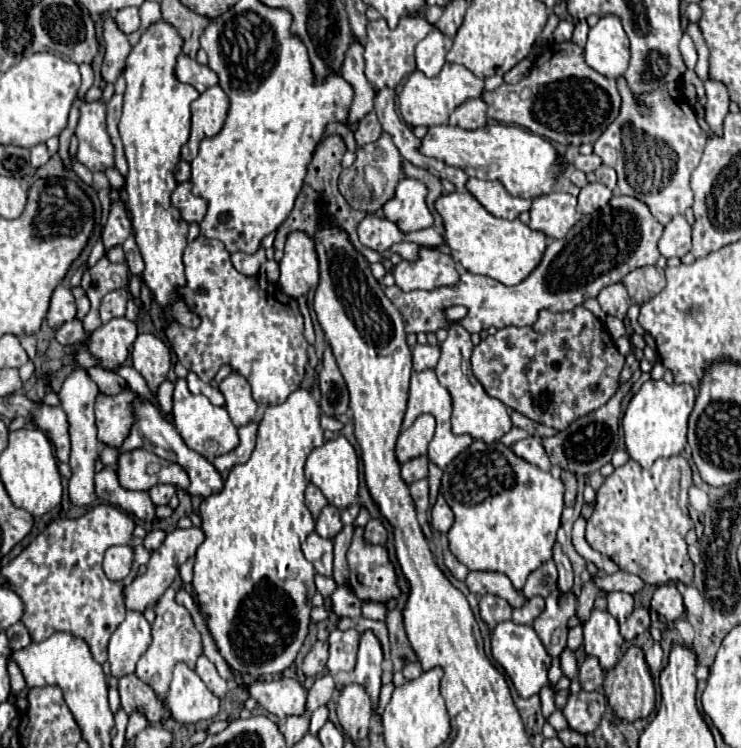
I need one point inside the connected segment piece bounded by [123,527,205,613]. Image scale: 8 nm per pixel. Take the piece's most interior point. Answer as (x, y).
(144, 592)

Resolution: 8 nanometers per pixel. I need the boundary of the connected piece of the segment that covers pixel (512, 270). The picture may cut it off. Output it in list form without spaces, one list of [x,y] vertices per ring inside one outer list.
[[[453,191],[453,193],[441,195],[435,201],[435,209],[443,217],[445,243],[451,249],[451,257],[455,261],[459,261],[469,273],[493,277],[493,279],[501,281],[503,285],[517,285],[519,281],[523,281],[523,277],[527,277],[531,273],[531,269],[535,269],[535,265],[539,265],[539,261],[543,257],[543,251],[545,251],[545,233],[529,229],[519,219],[509,221],[509,219],[497,219],[497,217],[493,217],[469,191]]]

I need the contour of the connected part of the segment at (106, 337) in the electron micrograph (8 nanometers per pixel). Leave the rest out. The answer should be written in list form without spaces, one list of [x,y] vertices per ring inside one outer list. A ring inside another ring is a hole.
[[[125,317],[111,319],[109,323],[95,329],[95,333],[89,335],[87,351],[97,357],[99,367],[107,371],[119,369],[137,337],[137,327],[133,321],[127,321]]]

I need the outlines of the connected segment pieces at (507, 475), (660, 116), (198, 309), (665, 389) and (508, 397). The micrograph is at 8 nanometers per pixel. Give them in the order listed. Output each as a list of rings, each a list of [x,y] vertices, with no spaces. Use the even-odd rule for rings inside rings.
[[[473,441],[473,445],[467,451],[463,451],[447,465],[439,491],[455,513],[455,521],[447,533],[449,549],[471,571],[505,573],[511,579],[513,587],[521,589],[527,581],[527,575],[551,559],[551,549],[563,511],[563,483],[561,479],[555,479],[551,473],[541,471],[539,467],[523,461],[503,443],[487,447],[481,441]],[[467,477],[471,477],[471,487],[477,493],[469,491],[469,483],[465,487]]]
[[[619,77],[617,85],[619,85],[621,99],[623,99],[621,113],[607,127],[607,131],[595,141],[595,145],[593,145],[595,147],[595,155],[601,157],[603,165],[611,165],[617,171],[619,191],[623,195],[631,195],[631,197],[637,197],[643,203],[647,203],[647,207],[651,209],[655,219],[659,223],[667,225],[675,215],[679,215],[679,213],[683,215],[693,205],[693,191],[689,187],[689,177],[691,177],[691,171],[699,165],[699,159],[703,155],[703,145],[707,141],[707,133],[697,125],[693,109],[683,101],[681,91],[679,91],[679,83],[677,83],[677,89],[675,89],[673,83],[665,83],[657,91],[643,95],[643,99],[651,105],[651,115],[647,115],[647,117],[637,113],[635,97],[629,91],[625,79]]]
[[[199,235],[193,243],[187,245],[185,255],[185,275],[187,275],[187,285],[179,289],[179,295],[187,301],[187,305],[197,313],[201,319],[197,329],[189,329],[173,319],[165,319],[165,337],[169,339],[173,351],[177,353],[179,363],[187,371],[195,371],[201,381],[209,383],[215,373],[221,369],[221,365],[231,365],[233,371],[239,371],[251,385],[253,399],[259,405],[277,405],[283,403],[289,393],[293,393],[299,383],[303,381],[305,375],[305,363],[307,363],[307,348],[309,344],[303,337],[303,315],[299,311],[297,299],[283,295],[281,291],[275,291],[275,299],[269,297],[269,291],[259,287],[257,289],[257,279],[249,279],[235,271],[235,267],[229,261],[229,251],[221,241],[215,239],[205,239]]]
[[[663,379],[645,381],[629,401],[623,415],[623,437],[627,453],[643,469],[649,469],[659,457],[673,457],[687,445],[687,419],[695,403],[695,389],[691,385],[669,385]]]
[[[583,305],[569,313],[549,313],[543,311],[535,325],[531,327],[503,327],[495,335],[483,339],[471,355],[471,367],[477,381],[483,385],[487,395],[499,399],[513,411],[529,417],[535,423],[555,427],[559,431],[567,429],[567,421],[575,421],[599,407],[603,407],[617,391],[619,373],[625,365],[625,357],[617,351],[615,341],[603,327],[603,323],[587,311]]]

